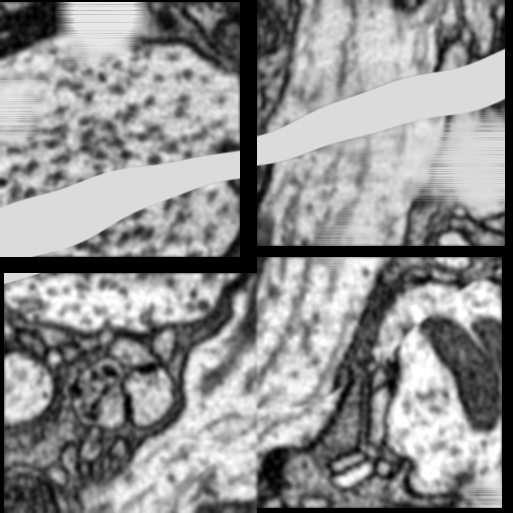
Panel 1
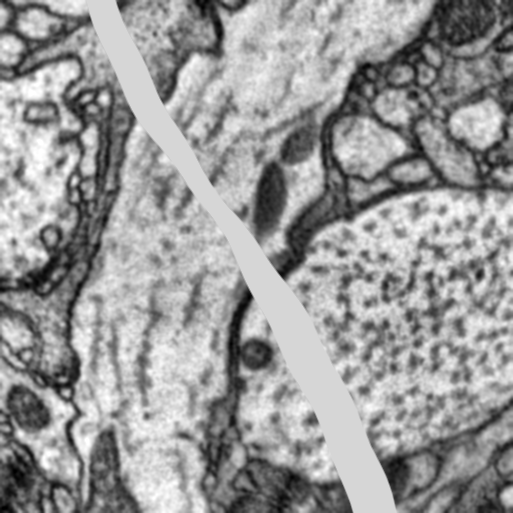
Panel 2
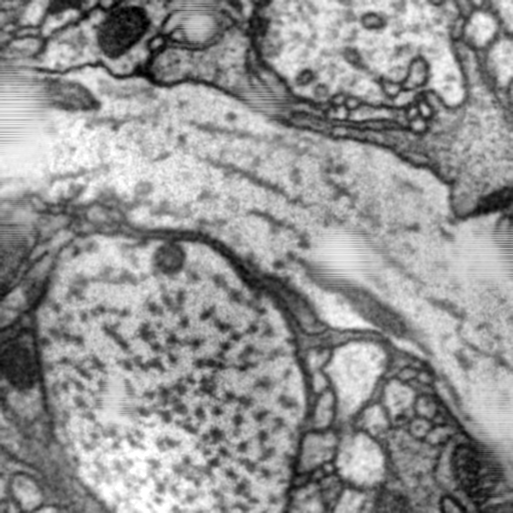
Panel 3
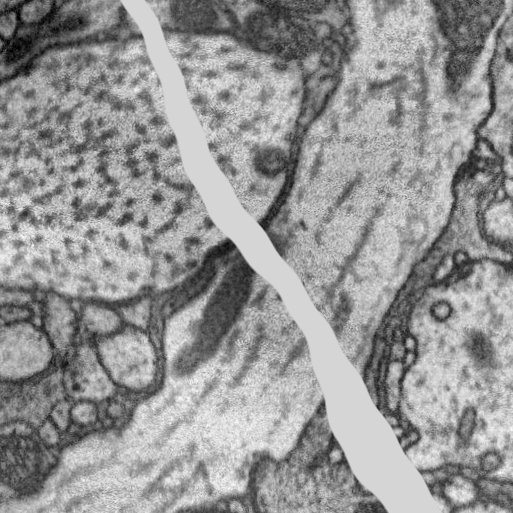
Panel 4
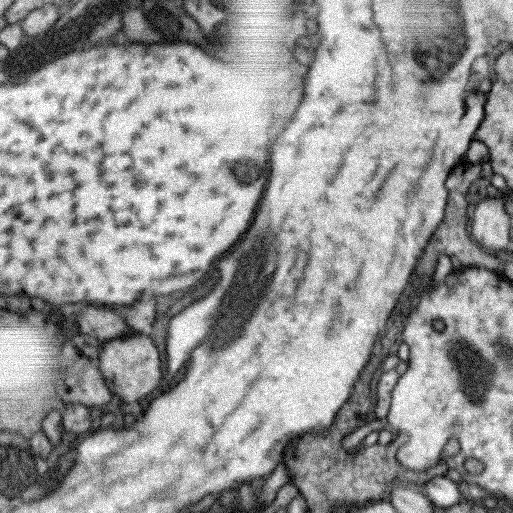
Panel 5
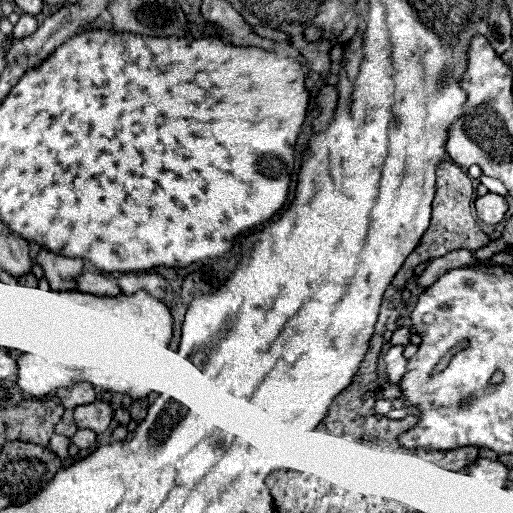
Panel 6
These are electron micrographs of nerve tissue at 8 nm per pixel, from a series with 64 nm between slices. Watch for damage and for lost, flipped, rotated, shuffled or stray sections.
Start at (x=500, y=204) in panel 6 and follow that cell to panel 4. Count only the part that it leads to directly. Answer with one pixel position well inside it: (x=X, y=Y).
(x=499, y=220)

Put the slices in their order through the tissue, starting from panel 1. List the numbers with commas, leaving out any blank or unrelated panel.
1, 5, 4, 2, 3, 6

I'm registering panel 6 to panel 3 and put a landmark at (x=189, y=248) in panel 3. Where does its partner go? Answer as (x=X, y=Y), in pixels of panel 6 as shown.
(x=275, y=186)

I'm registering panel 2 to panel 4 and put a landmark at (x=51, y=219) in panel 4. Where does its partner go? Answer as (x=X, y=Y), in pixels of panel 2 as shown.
(x=460, y=265)

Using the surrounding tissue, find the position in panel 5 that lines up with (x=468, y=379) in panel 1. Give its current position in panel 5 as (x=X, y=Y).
(x=468, y=377)

